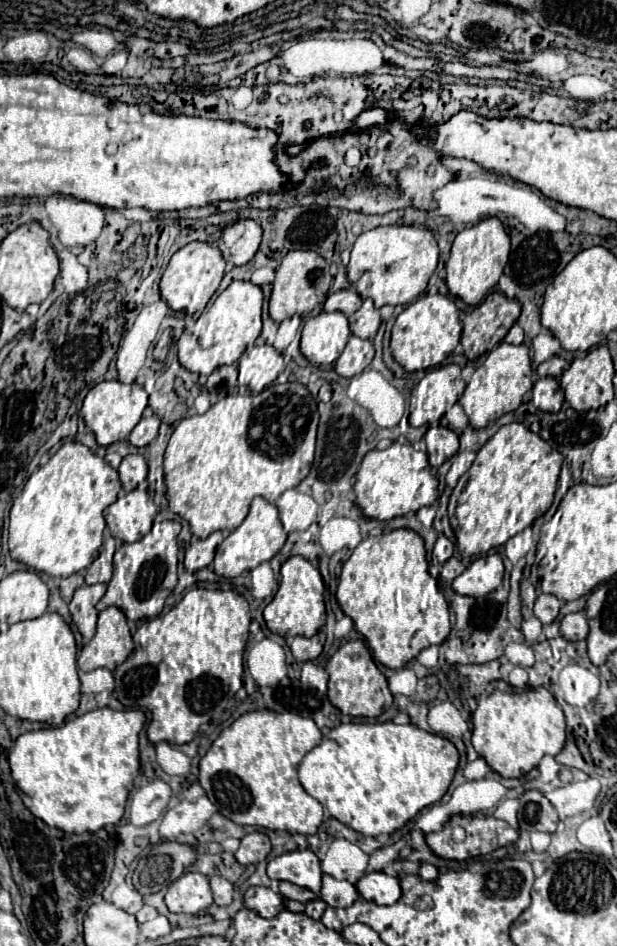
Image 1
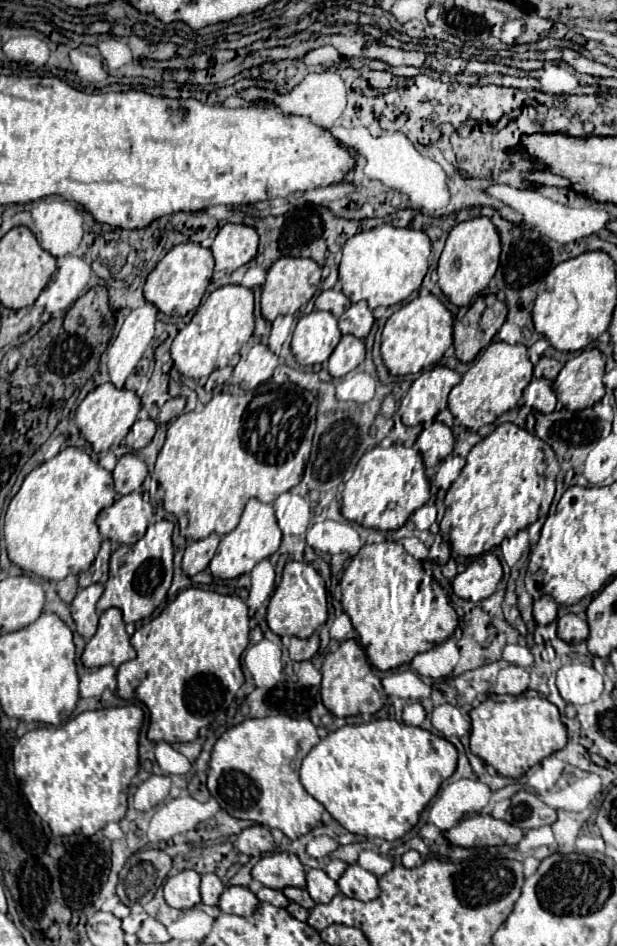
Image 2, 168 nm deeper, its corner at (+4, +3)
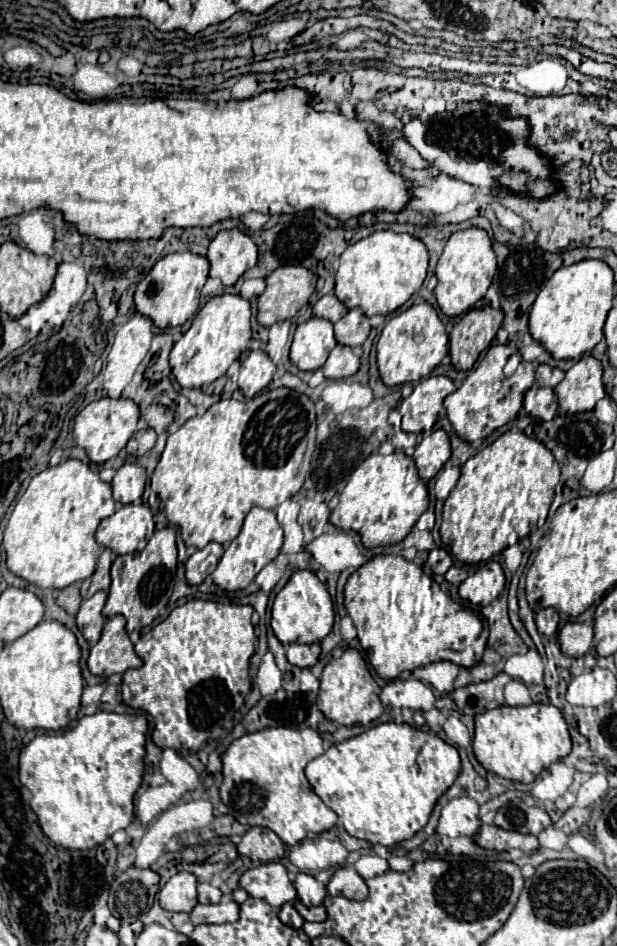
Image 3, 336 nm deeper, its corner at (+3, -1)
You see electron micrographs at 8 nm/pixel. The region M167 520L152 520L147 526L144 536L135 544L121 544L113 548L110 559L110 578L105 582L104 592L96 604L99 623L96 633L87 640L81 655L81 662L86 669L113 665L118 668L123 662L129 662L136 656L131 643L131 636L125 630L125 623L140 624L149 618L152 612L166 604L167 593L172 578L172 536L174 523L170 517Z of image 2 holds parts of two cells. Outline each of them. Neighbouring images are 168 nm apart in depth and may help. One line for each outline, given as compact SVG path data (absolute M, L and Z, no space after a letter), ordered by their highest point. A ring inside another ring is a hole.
M170 517L167 520L152 520L147 526L144 536L135 544L121 544L113 548L110 559L110 578L105 582L104 592L96 604L96 610L100 614L108 608L119 608L123 614L125 623L140 624L145 618L149 618L152 612L166 604L167 593L172 578L172 536L174 523Z
M108 608L99 615L96 633L87 640L81 655L81 662L86 669L113 665L118 668L123 662L134 659L136 651L131 643L131 636L125 630L122 611Z

